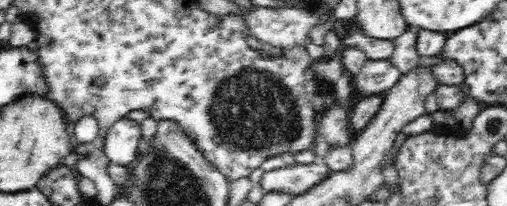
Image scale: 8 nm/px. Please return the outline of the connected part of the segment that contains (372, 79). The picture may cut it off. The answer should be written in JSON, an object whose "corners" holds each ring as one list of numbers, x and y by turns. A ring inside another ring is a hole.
{"corners":[[367,60,358,75,352,77,353,97,356,101,374,95,386,95,398,83,401,74,389,60]]}

